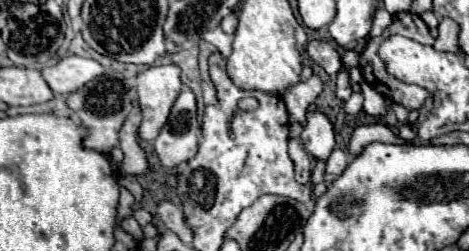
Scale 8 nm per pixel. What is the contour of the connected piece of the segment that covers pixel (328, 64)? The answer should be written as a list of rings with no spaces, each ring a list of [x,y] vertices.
[[[309,41],[307,43],[307,53],[309,57],[319,63],[327,75],[335,75],[337,71],[343,69],[343,63],[341,63],[341,53],[327,41]]]

